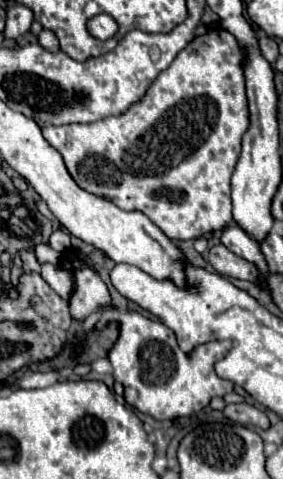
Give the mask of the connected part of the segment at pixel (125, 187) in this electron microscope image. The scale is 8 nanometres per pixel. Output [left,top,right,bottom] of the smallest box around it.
[45,28,249,240]

